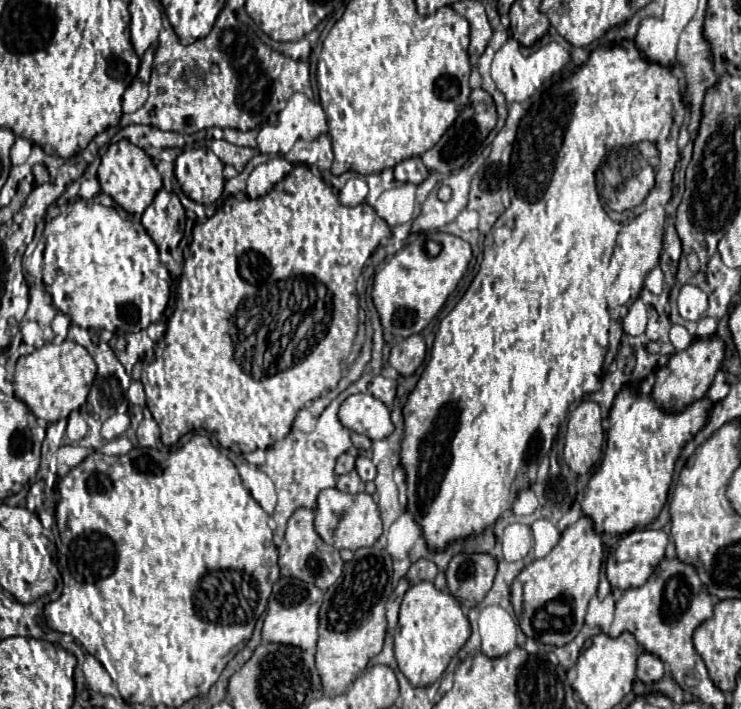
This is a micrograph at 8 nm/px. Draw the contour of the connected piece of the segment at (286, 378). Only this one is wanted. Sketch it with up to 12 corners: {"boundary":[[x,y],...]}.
{"boundary":[[307,165],[195,227],[146,407],[251,453],[337,387],[389,225]]}

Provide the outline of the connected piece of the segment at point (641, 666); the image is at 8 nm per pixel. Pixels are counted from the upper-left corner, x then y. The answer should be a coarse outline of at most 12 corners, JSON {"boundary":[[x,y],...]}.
{"boundary":[[643,651],[637,659],[637,679],[659,681],[665,675],[663,661]]}

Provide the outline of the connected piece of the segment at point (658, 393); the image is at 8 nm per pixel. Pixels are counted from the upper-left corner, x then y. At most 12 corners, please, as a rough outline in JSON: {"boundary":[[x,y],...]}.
{"boundary":[[695,337],[657,371],[665,411],[703,399],[725,357],[717,337]]}

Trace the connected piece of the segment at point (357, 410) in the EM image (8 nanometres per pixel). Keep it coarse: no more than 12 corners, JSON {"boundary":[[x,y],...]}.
{"boundary":[[369,393],[349,395],[339,421],[371,441],[393,431],[389,409]]}

